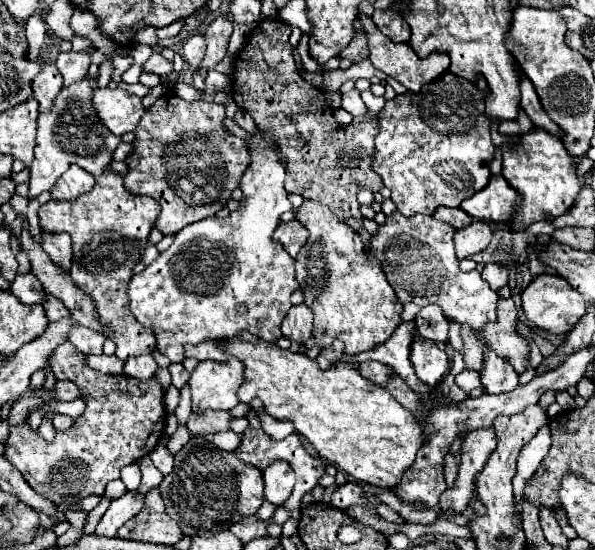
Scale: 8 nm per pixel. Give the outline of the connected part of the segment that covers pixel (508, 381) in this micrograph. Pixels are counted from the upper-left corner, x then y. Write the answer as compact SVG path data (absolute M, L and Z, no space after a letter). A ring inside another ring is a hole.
M485 346L485 362L479 378L489 394L501 394L517 388L517 372L513 366L505 358L497 356L497 352L489 346Z

